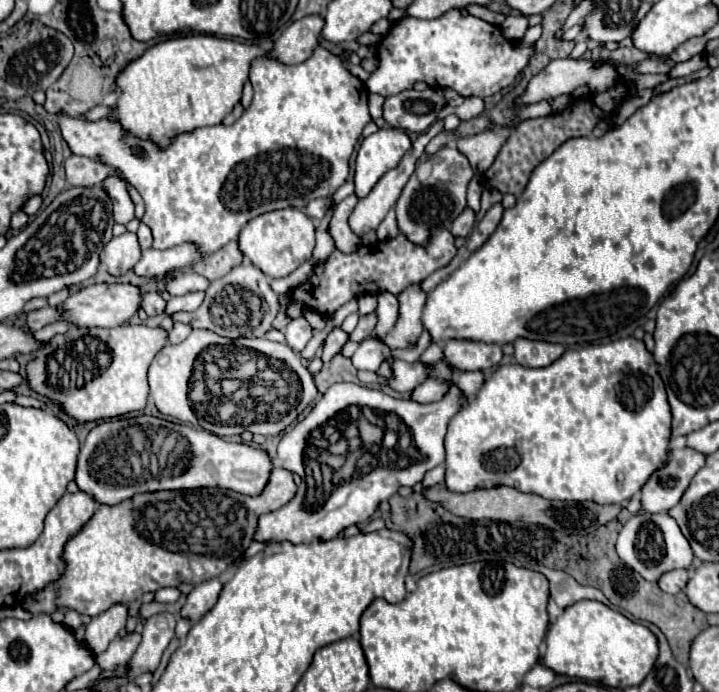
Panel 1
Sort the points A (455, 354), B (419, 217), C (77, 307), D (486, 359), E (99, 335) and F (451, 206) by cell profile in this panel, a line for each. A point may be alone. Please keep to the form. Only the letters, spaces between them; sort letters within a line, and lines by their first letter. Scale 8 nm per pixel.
A D
B F
C
E

